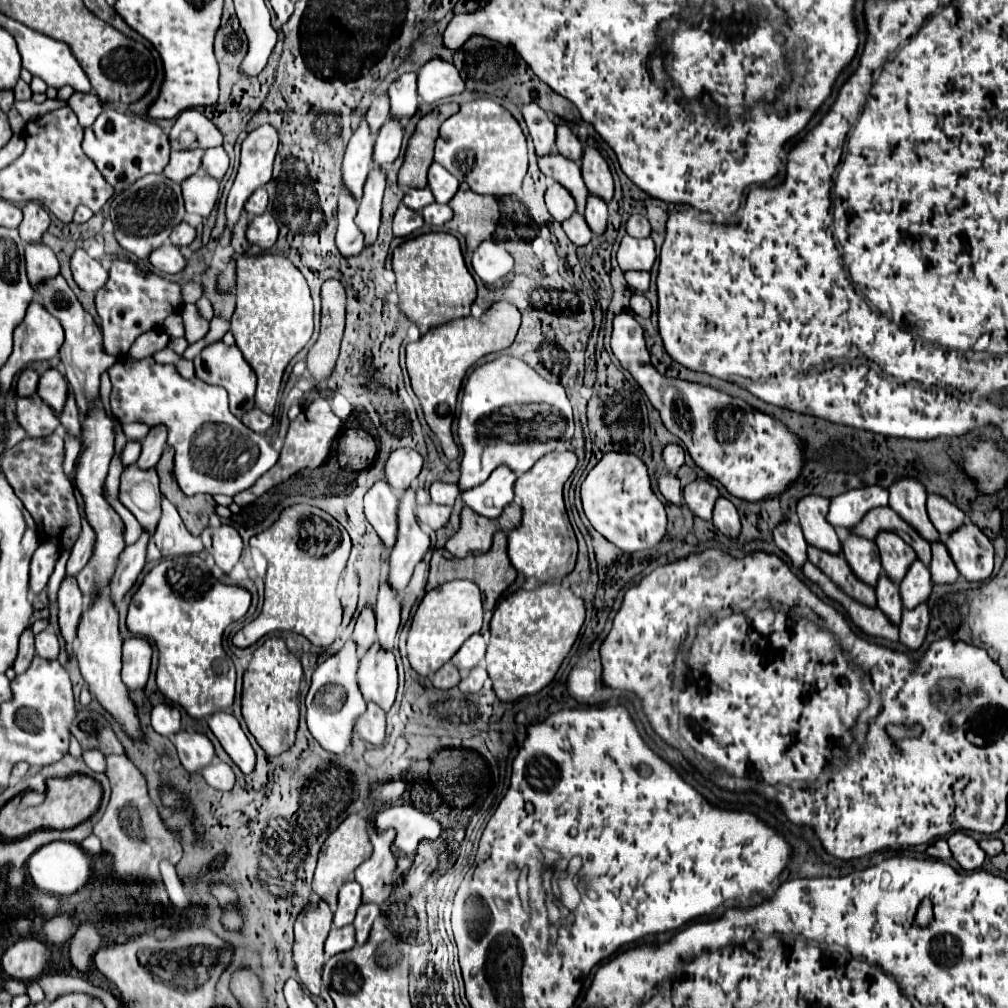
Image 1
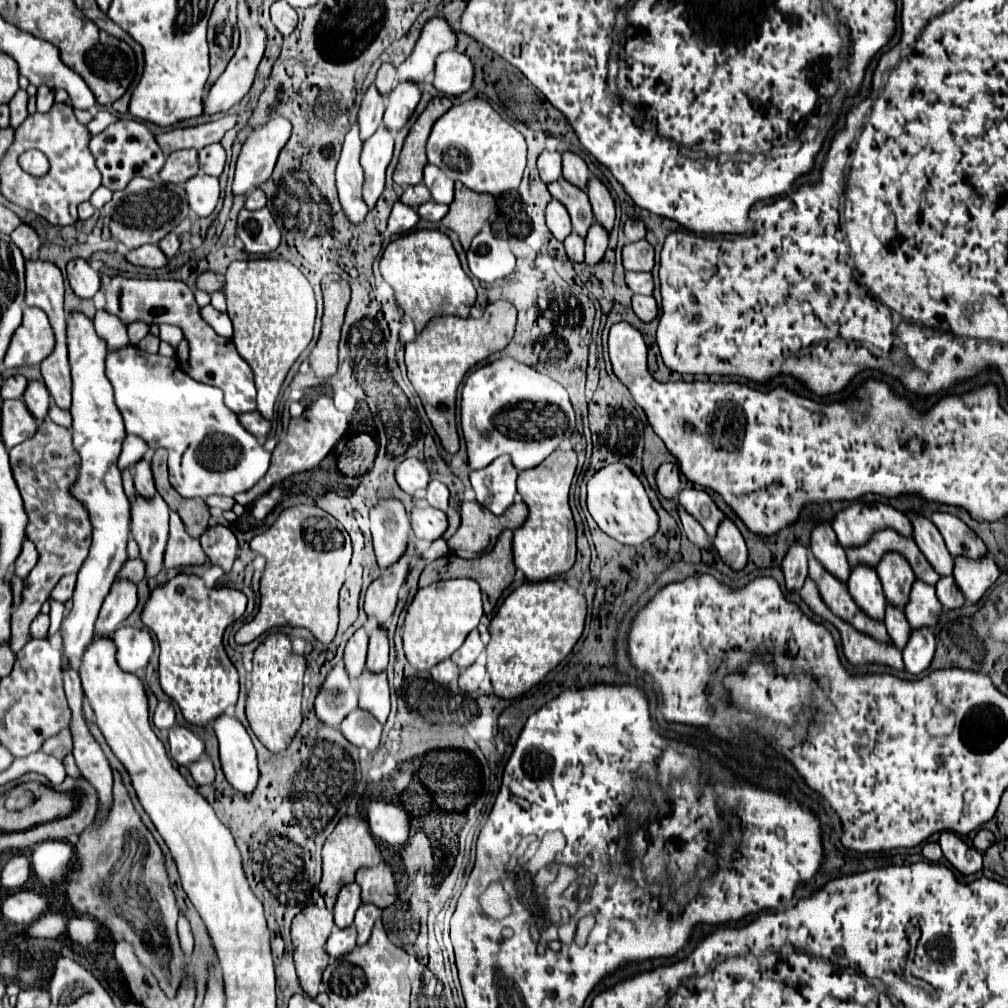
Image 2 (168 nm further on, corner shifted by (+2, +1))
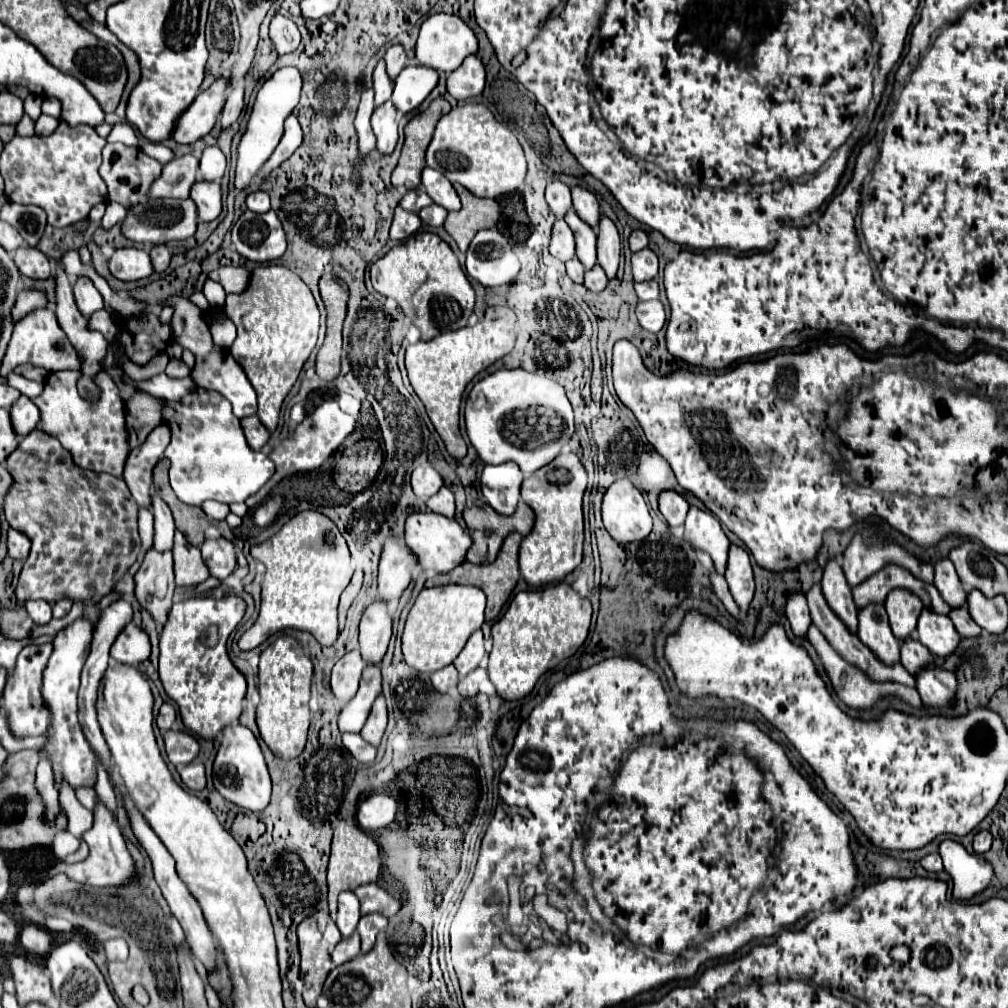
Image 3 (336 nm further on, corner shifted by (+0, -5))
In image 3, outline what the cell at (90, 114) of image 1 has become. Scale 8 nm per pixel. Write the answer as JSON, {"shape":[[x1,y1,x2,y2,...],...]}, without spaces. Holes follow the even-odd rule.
{"shape":[[122,122,122,124,116,124,108,136,108,142,120,142,124,146,138,146,138,138,132,130,132,126,128,122]]}

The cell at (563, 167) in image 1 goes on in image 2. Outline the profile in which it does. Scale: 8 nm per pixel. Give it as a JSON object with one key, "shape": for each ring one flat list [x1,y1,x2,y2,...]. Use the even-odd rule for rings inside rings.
{"shape":[[560,176,560,180,556,180,556,184,546,184,546,186,548,186,550,194,554,198,558,198,566,206,566,210,568,210,568,214,572,218,574,232,584,238,590,224,592,224,592,220,594,220,586,190,576,188,574,184,568,184,562,176]]}

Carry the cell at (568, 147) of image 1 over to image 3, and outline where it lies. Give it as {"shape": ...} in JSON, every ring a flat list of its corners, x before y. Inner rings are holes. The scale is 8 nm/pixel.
{"shape":[[576,186,572,188,572,202,574,202,574,212,584,220,588,222,590,228,598,228,598,222,600,222,600,208,598,208,598,200,592,192]]}

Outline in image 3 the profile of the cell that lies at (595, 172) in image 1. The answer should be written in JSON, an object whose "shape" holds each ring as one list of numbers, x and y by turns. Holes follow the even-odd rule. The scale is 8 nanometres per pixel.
{"shape":[[602,216,600,226,598,226,598,264,606,272,608,280,612,280,618,272,620,248,622,248,620,234,618,234,614,222,610,218]]}

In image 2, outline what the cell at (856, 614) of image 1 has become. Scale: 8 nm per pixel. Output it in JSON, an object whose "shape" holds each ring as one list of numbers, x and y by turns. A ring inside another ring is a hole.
{"shape":[[836,614,830,616,830,622,840,630,844,654,852,664,878,662,878,664,886,664,886,666,892,666,892,668,898,668,898,670,904,668,902,654,892,642,886,646,886,644,878,642,876,638,862,634,860,630,852,628,852,624,840,620]]}

